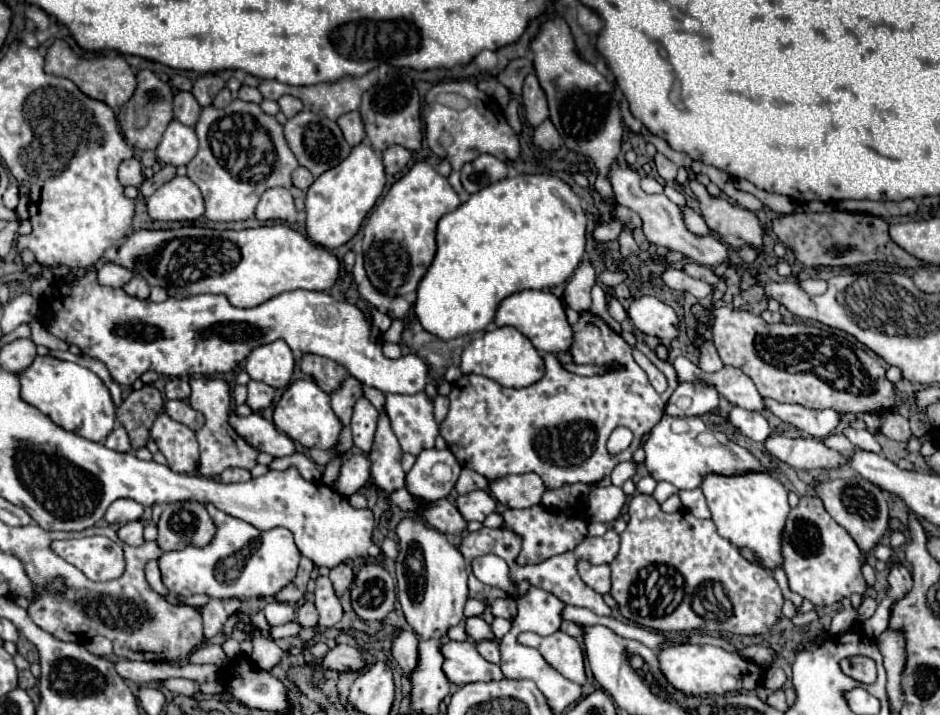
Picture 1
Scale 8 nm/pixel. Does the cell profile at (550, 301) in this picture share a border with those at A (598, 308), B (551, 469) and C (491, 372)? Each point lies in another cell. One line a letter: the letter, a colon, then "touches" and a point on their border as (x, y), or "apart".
A: apart
B: touches (569, 369)
C: touches (520, 333)

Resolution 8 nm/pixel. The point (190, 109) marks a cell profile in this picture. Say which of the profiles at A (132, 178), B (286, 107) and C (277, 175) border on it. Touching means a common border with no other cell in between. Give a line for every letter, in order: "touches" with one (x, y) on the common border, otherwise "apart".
A: apart
B: apart
C: touches (198, 116)

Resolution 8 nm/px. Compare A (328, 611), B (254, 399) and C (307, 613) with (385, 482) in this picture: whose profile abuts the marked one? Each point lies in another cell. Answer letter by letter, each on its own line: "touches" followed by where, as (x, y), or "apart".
A: apart
B: apart
C: apart

